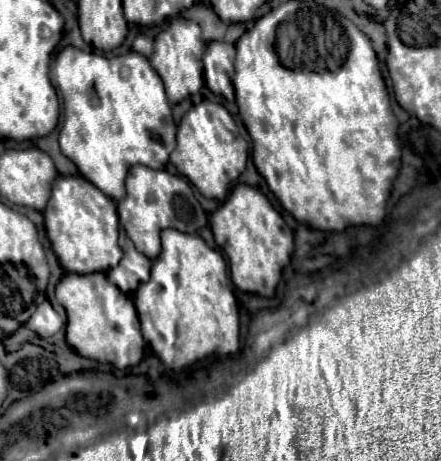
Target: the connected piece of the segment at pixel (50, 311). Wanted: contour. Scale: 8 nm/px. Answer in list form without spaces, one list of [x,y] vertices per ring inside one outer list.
[[[44,301],[42,305],[38,305],[38,309],[32,313],[32,317],[28,319],[26,325],[32,331],[36,331],[40,337],[52,337],[54,333],[58,333],[62,329],[64,321],[54,311],[54,307],[50,305],[50,301]]]

